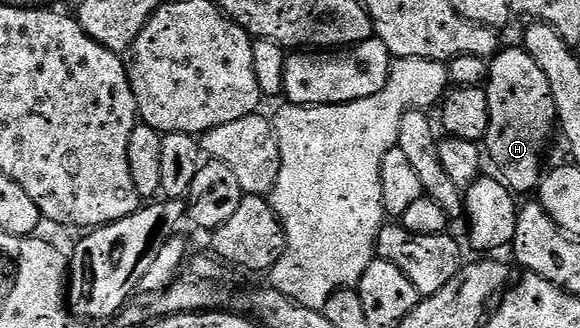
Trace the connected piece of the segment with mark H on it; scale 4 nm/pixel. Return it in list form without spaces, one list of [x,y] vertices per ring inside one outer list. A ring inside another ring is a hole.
[[[522,47],[501,48],[488,66],[486,82],[490,123],[482,142],[487,160],[497,169],[499,180],[503,181],[513,194],[535,194],[544,178],[544,152],[557,132],[554,95],[550,92],[550,79],[530,59]],[[488,148],[488,149],[487,149]]]

